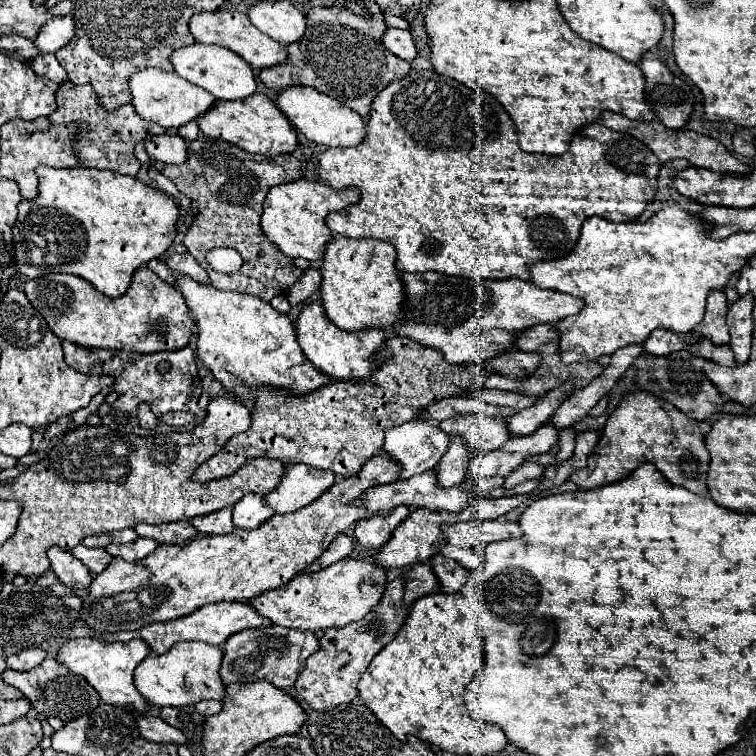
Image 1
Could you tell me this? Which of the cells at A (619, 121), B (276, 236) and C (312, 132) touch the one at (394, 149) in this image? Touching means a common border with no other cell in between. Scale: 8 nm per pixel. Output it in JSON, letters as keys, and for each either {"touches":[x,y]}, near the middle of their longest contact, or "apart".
{"A":{"touches":[635,138]},"B":{"touches":[342,208]},"C":{"touches":[351,146]}}

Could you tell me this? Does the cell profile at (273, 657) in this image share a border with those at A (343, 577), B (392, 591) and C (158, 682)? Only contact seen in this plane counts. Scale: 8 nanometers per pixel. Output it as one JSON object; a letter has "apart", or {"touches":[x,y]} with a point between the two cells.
{"A":{"touches":[292,628]},"B":{"touches":[305,661]},"C":{"touches":[219,667]}}

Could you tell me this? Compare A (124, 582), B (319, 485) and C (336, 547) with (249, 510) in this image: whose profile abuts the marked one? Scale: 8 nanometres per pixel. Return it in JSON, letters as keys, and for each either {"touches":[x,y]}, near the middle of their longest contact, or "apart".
{"A":{"touches":[255,527]},"B":{"touches":[269,505]},"C":"apart"}

